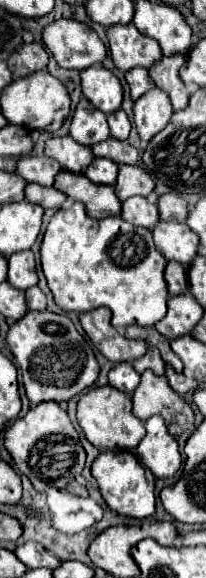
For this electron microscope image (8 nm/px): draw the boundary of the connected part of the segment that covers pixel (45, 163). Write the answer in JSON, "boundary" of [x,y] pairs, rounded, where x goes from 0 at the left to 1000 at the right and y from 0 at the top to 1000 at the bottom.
{"boundary":[[[107,270],[87,277],[87,301],[126,315],[175,315],[204,322],[252,322],[262,304],[291,298],[291,284],[223,270]]]}

